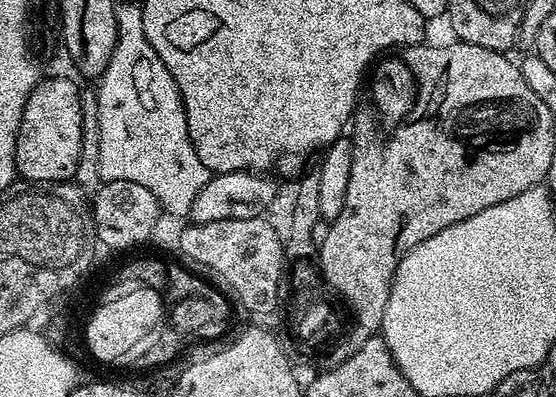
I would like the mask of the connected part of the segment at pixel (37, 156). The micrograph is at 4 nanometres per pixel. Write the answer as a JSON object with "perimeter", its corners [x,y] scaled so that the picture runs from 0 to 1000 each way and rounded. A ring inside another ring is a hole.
{"perimeter":[[[94,194],[74,202],[70,214],[54,229],[54,249],[47,249],[47,270],[40,280],[40,310],[32,320],[32,350],[29,353],[29,433],[50,461],[92,461],[95,456],[126,456],[138,441],[137,423],[144,416],[144,383],[151,375],[151,275],[144,267],[144,224],[122,194]]]}

